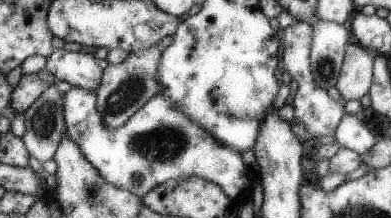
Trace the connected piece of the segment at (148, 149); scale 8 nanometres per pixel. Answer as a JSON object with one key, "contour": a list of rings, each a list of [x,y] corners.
{"contour":[[[72,85],[71,89],[63,94],[64,118],[67,136],[79,144],[85,157],[100,171],[105,180],[109,180],[109,184],[133,192],[142,198],[163,182],[195,176],[221,186],[225,194],[233,200],[236,200],[241,192],[249,190],[251,184],[254,184],[253,176],[251,176],[253,172],[245,166],[241,154],[229,146],[222,146],[212,134],[205,132],[193,120],[189,120],[167,96],[158,93],[153,98],[149,98],[143,107],[131,116],[130,121],[123,124],[120,129],[111,128],[103,123],[101,114],[97,112],[96,101],[96,92]]]}

